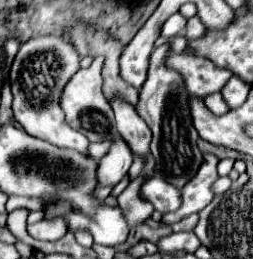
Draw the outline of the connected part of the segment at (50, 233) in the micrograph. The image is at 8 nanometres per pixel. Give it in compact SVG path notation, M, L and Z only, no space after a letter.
M54 217L54 221L38 221L34 225L28 225L28 233L34 239L46 239L46 241L56 241L58 237L62 237L66 233L66 221L62 221L62 217Z

